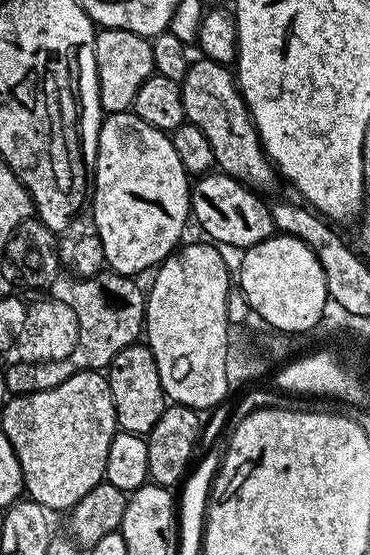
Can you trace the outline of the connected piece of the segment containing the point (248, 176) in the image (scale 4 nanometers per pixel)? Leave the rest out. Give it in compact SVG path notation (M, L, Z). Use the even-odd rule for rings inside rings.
M204 57L192 60L187 73L181 79L183 93L183 109L185 118L190 123L199 125L211 141L211 149L215 152L215 164L224 174L237 179L258 193L266 193L279 183L279 176L265 156L261 138L257 135L257 127L249 116L245 99L237 88L234 72L226 64L216 63Z

